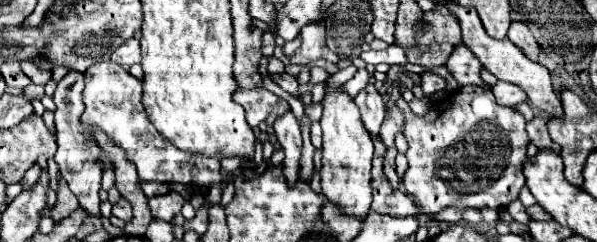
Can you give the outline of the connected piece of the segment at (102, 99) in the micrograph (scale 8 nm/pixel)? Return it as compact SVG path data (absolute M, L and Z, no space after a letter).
M99 62L93 64L85 72L85 88L83 88L83 126L99 126L119 144L129 160L137 166L139 180L157 180L165 184L181 182L189 186L217 186L221 184L221 164L219 156L205 158L205 156L191 156L187 152L179 152L169 140L163 140L159 132L155 132L153 124L147 120L141 104L141 80L131 76L123 66L115 62Z

